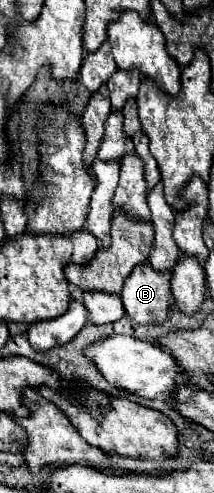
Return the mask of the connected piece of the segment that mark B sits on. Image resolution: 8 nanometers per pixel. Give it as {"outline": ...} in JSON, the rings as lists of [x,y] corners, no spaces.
{"outline":[[[149,263],[135,267],[123,285],[123,307],[137,325],[161,325],[167,321],[173,295],[171,273],[157,273]]]}

